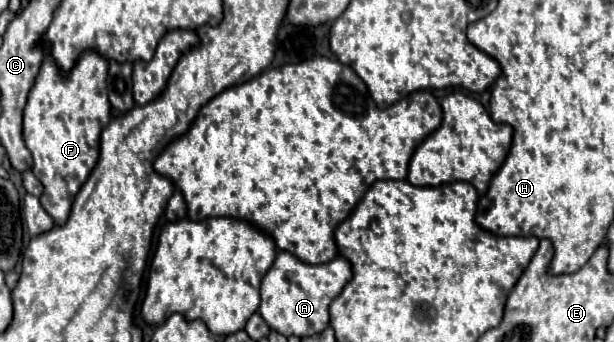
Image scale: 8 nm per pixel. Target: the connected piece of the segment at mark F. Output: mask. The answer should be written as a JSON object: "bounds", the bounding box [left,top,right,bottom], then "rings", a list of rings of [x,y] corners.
{"bounds":[24,51,110,225],"rings":[[[94,51],[84,53],[78,59],[78,63],[74,65],[74,69],[70,71],[68,77],[62,77],[58,73],[54,61],[50,57],[46,57],[42,67],[40,67],[40,73],[36,77],[36,83],[30,89],[28,103],[26,103],[26,109],[24,109],[24,141],[26,141],[26,147],[32,153],[32,161],[34,161],[32,173],[44,185],[44,191],[40,195],[40,203],[42,203],[44,211],[54,219],[56,225],[66,223],[66,219],[70,215],[72,201],[74,201],[78,189],[84,185],[84,181],[88,179],[90,171],[96,165],[98,151],[100,151],[100,133],[110,123],[107,78],[108,61]]]}

